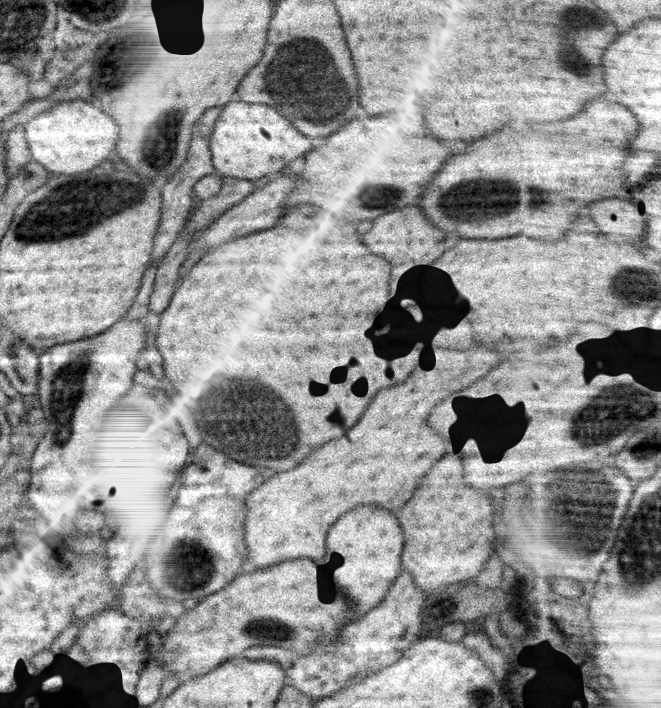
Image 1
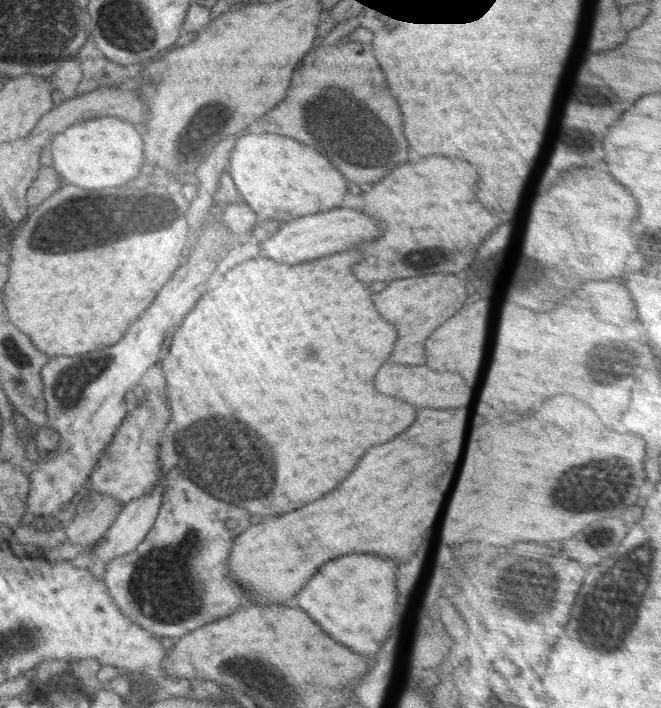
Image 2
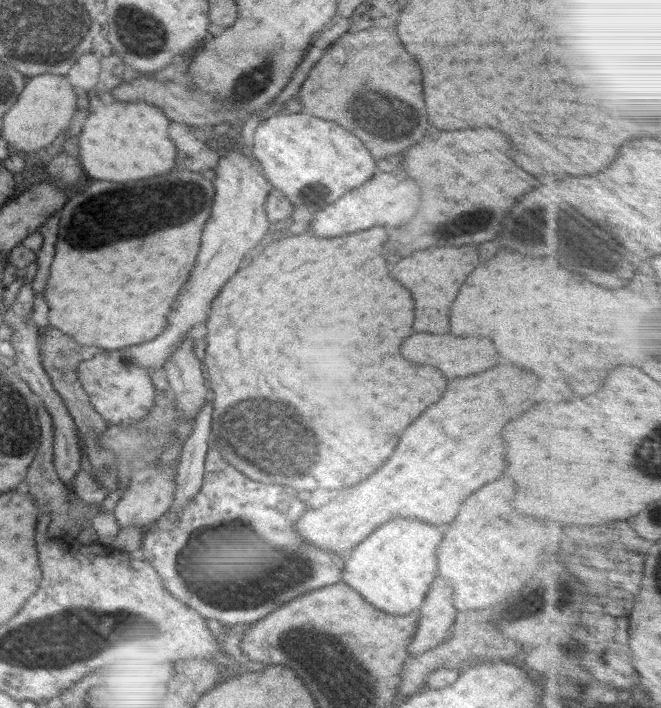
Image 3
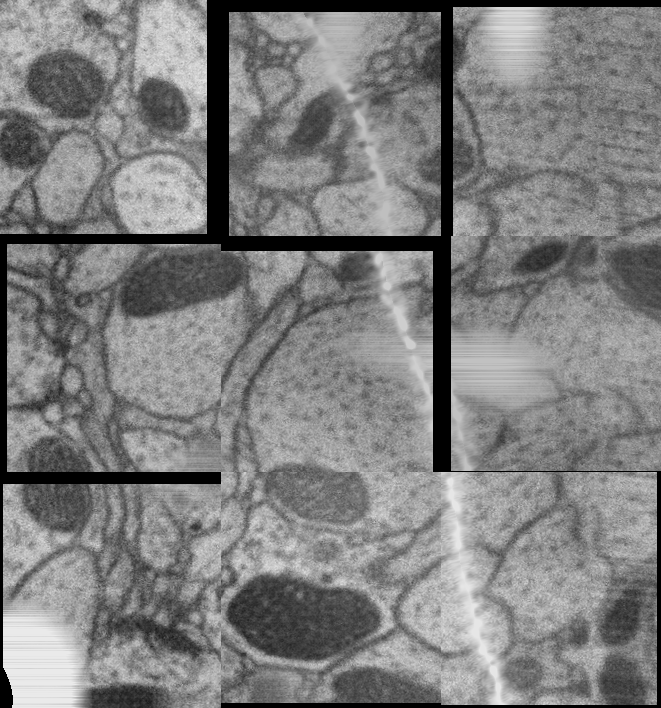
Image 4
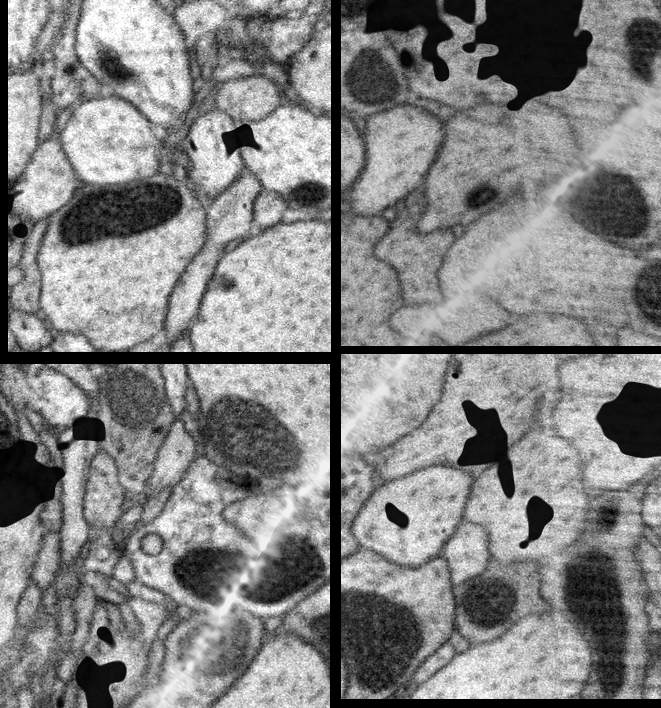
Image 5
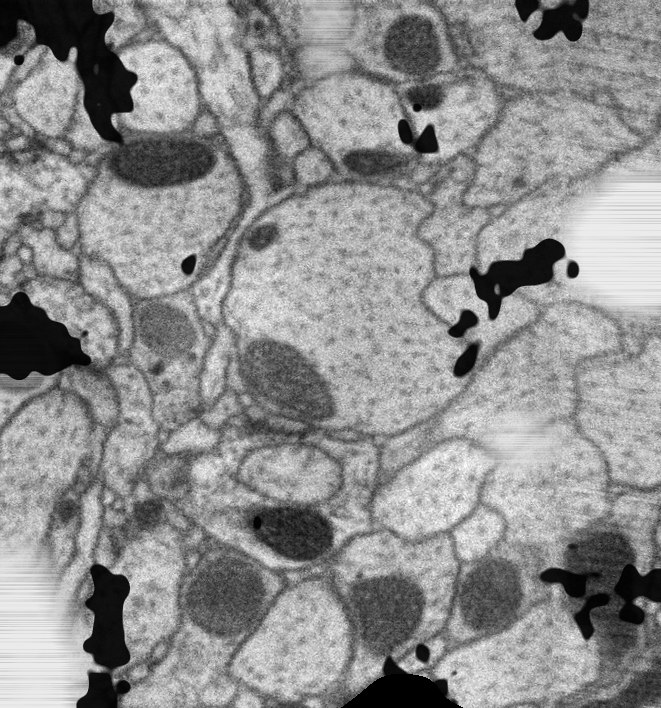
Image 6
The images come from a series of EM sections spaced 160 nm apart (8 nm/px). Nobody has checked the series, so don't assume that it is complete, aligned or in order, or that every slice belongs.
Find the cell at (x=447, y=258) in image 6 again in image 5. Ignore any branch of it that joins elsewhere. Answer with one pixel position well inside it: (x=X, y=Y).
(x=417, y=258)

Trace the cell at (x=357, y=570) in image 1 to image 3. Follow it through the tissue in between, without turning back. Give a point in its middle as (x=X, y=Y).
(x=394, y=568)

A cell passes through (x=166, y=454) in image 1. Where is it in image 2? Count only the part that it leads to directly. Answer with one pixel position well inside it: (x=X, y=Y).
(x=130, y=469)

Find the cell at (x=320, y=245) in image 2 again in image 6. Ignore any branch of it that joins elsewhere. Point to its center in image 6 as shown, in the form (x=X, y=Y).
(x=450, y=112)

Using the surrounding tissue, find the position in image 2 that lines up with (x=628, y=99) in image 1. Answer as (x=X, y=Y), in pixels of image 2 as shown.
(x=611, y=175)

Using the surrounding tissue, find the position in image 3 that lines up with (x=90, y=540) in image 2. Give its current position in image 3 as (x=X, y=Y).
(x=134, y=534)

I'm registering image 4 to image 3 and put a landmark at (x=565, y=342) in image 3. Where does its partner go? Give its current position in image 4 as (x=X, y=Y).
(x=615, y=380)

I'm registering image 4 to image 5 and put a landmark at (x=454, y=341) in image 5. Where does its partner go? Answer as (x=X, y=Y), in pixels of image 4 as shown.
(x=514, y=410)

